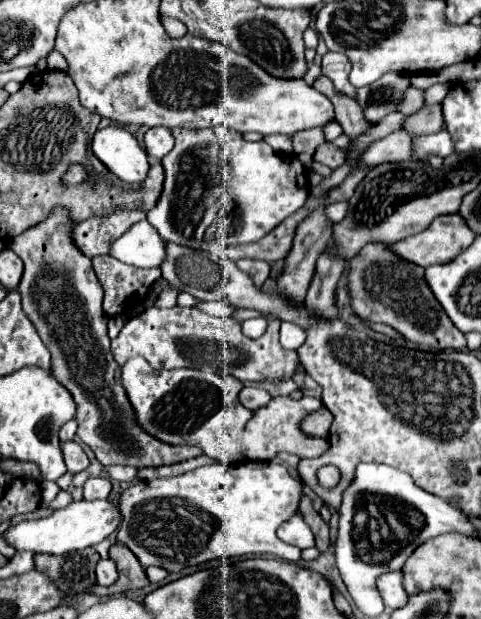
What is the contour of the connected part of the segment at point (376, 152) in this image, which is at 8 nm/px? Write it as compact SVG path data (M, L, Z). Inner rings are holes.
M399 130L393 132L381 140L375 140L367 152L363 154L361 162L365 162L369 168L375 168L385 162L403 162L413 158L413 140L415 134Z

